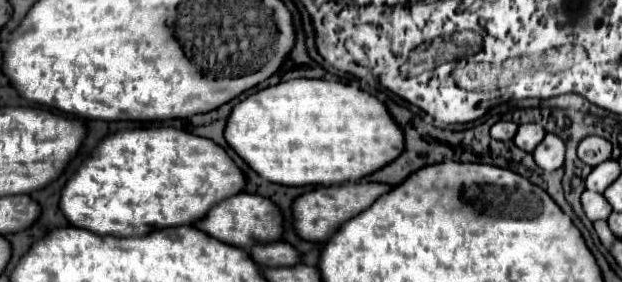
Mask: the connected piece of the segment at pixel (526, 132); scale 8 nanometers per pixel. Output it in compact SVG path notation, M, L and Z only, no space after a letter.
M521 124L513 142L527 152L533 152L535 146L545 138L545 130L541 124Z

